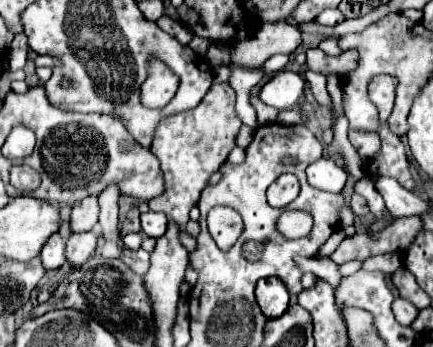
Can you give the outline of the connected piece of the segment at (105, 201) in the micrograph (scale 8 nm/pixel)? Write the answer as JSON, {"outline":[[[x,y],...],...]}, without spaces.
{"outline":[[[108,185],[100,193],[100,227],[104,239],[118,239],[118,245],[122,249],[124,245],[118,235],[118,199],[120,199],[118,185]]]}

